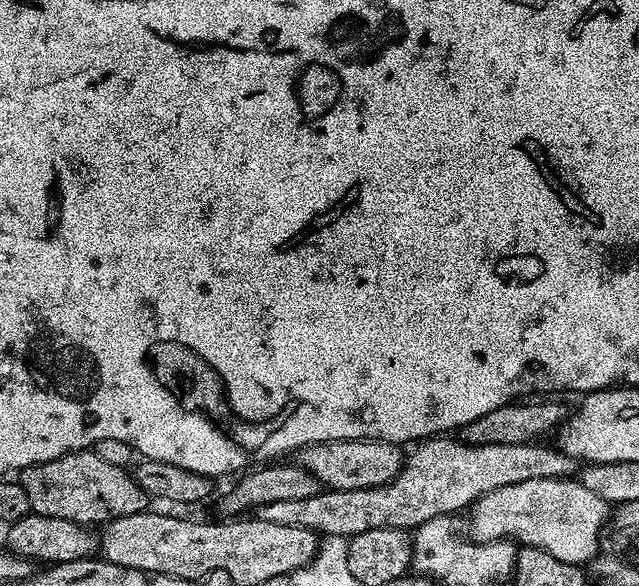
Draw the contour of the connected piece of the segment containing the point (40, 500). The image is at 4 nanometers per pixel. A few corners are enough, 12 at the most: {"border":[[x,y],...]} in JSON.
{"border":[[95,449],[19,471],[33,514],[95,527],[149,509]]}

